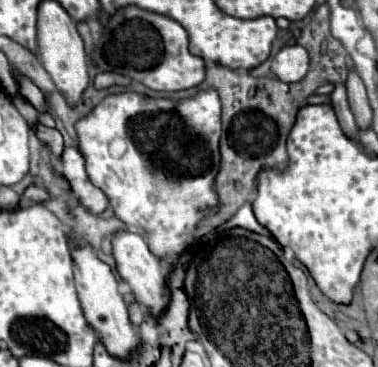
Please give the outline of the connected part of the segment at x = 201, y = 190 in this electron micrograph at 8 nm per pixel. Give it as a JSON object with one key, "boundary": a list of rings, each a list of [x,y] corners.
{"boundary":[[[206,89],[206,91],[198,91],[196,97],[188,97],[188,99],[150,99],[150,97],[142,97],[138,93],[124,93],[124,95],[108,95],[98,107],[94,107],[94,111],[84,117],[82,121],[76,123],[76,131],[78,131],[78,149],[84,153],[86,157],[86,171],[88,171],[88,177],[90,181],[100,187],[108,199],[110,199],[110,207],[114,209],[116,217],[120,221],[124,221],[128,227],[142,227],[146,231],[146,239],[148,239],[148,247],[150,251],[158,257],[158,259],[166,259],[170,257],[172,259],[172,265],[178,263],[180,255],[196,241],[194,233],[196,233],[196,227],[198,223],[216,213],[220,209],[220,199],[218,199],[218,193],[214,189],[214,179],[220,171],[220,149],[218,149],[218,143],[220,143],[220,133],[222,133],[222,123],[220,123],[220,97],[218,97],[218,91],[216,89]]]}

